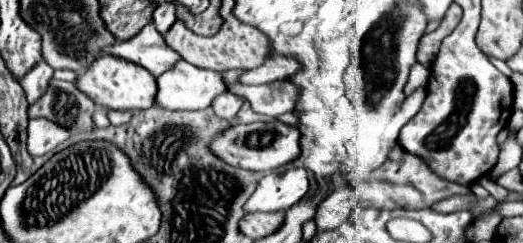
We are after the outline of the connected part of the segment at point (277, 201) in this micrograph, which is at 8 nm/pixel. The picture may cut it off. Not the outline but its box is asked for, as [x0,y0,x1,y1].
[243,168,309,214]

